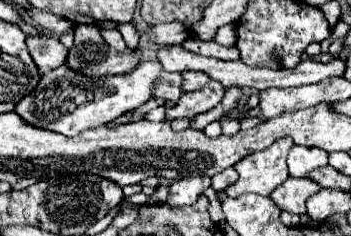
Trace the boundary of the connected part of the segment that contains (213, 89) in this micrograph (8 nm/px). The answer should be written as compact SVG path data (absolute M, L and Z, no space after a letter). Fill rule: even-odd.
M210 80L202 90L196 90L196 92L190 92L190 94L182 94L180 100L176 102L176 106L166 110L164 120L166 122L176 120L176 118L192 120L196 114L202 114L202 112L214 108L222 100L222 96L224 96L222 84L216 82L216 80Z

